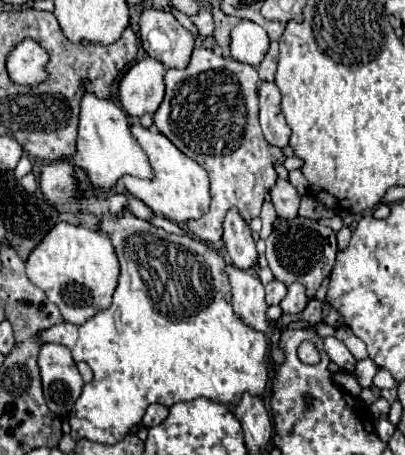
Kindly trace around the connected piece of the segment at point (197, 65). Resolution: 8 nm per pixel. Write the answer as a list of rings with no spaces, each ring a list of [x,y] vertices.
[[[200,46],[200,48],[194,48],[190,64],[180,70],[170,68],[164,74],[164,82],[166,82],[166,96],[160,104],[160,108],[154,112],[154,124],[180,152],[184,152],[188,158],[198,162],[208,172],[210,184],[212,184],[210,210],[200,220],[186,220],[184,224],[196,238],[218,244],[222,240],[222,222],[230,208],[236,208],[246,222],[260,216],[264,196],[266,196],[266,192],[270,192],[270,188],[278,180],[274,164],[282,164],[286,160],[286,156],[284,156],[282,148],[268,144],[260,130],[260,122],[258,122],[260,78],[258,78],[256,68],[236,62],[232,58],[218,56],[214,50]]]

